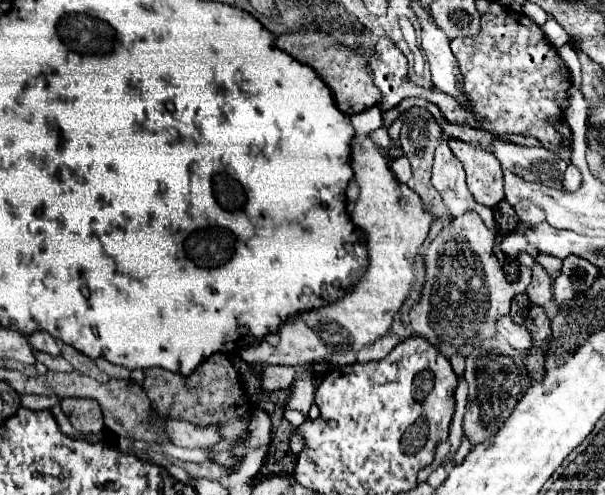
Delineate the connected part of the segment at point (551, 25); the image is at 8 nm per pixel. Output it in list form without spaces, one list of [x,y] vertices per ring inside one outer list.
[[[549,18],[543,25],[542,30],[550,44],[558,49],[566,44],[570,37],[565,30],[553,18]]]

